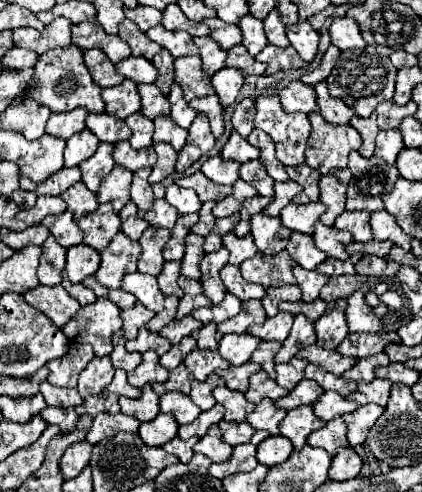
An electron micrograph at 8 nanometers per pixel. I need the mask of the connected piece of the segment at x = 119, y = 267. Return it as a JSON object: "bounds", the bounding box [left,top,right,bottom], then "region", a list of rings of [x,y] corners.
{"bounds":[94,231,140,287],"region":[[[122,231],[110,241],[110,245],[100,253],[102,263],[94,273],[96,281],[104,287],[120,287],[120,281],[126,273],[136,271],[136,263],[140,257],[140,245],[130,241]]]}

